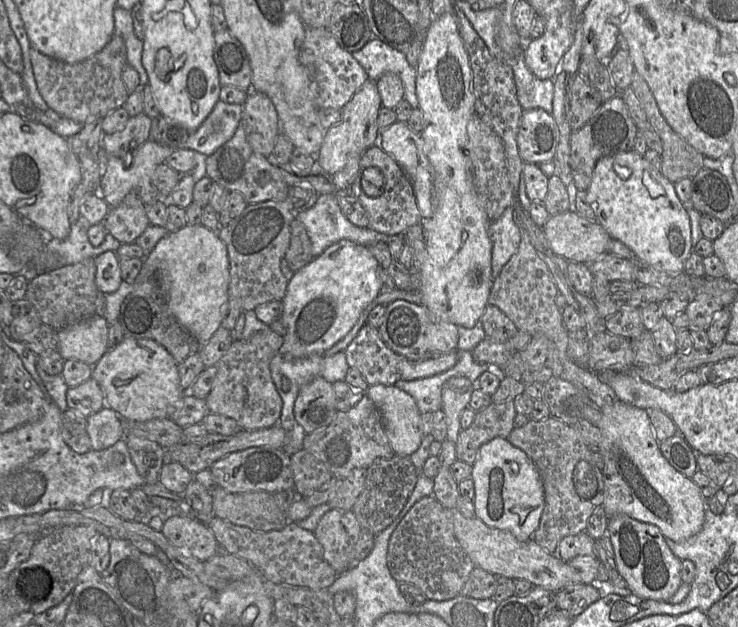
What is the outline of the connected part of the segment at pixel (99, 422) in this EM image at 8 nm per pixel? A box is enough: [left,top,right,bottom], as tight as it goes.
[86,406,125,451]

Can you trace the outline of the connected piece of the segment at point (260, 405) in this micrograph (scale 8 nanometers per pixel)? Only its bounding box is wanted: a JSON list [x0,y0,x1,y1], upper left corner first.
[205,329,283,430]

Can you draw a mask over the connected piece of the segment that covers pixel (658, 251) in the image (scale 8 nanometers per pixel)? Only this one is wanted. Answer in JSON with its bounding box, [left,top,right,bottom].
[586,150,693,274]

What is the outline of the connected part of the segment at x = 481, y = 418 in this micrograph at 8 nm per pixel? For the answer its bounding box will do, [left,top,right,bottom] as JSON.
[456,400,517,464]

